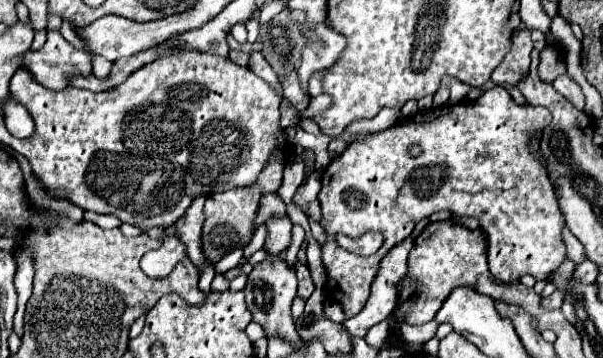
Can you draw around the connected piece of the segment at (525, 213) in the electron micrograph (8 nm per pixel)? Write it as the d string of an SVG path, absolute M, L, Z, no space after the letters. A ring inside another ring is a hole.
M501 86L487 90L473 102L461 102L445 108L431 108L417 112L413 120L391 126L383 132L371 134L363 142L353 142L347 150L331 160L323 172L323 188L319 192L321 202L321 226L327 234L323 244L321 260L327 276L325 292L329 300L341 304L345 318L359 314L369 298L371 284L377 276L379 262L383 256L403 242L415 228L415 224L439 210L451 210L457 216L471 216L481 222L487 234L488 267L492 275L501 282L516 282L519 276L531 274L535 280L545 280L565 258L565 244L561 238L563 214L557 206L551 180L543 170L541 162L529 152L529 138L533 130L543 130L551 122L547 108L519 106L511 100L509 92ZM419 144L423 154L419 158L409 156L409 146ZM365 232L383 232L385 242L373 256L361 256L339 248L333 240L335 234L361 236Z

